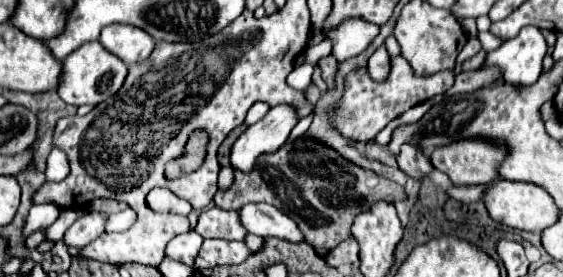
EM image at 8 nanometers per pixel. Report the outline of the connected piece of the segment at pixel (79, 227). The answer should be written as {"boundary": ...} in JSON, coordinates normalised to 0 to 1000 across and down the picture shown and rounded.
{"boundary":[[[156,765],[149,780],[142,780],[114,845],[110,874],[121,895],[149,895],[153,881],[160,881],[163,866],[171,866],[171,852],[185,845],[185,809],[188,809],[192,780],[181,765]]]}

